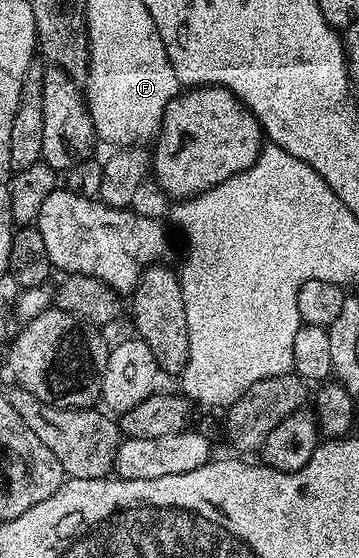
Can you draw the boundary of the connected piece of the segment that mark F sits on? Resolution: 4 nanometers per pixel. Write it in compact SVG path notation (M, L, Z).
M101 23L99 31L87 27L89 63L85 78L85 100L93 119L95 136L102 144L104 141L107 145L113 145L111 147L128 147L154 142L163 128L167 105L181 92L173 63L169 63L169 55L165 51L165 43L161 43L157 23L147 23L147 27L151 33L133 33L129 23Z

